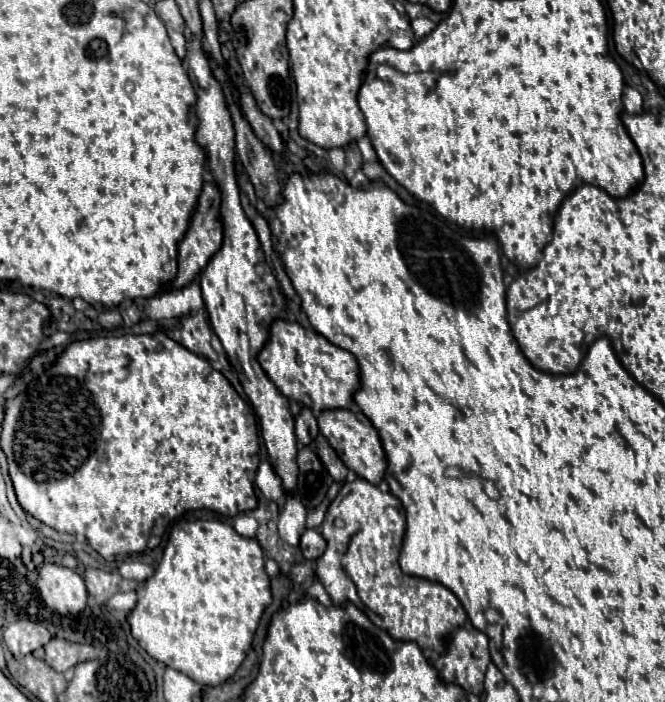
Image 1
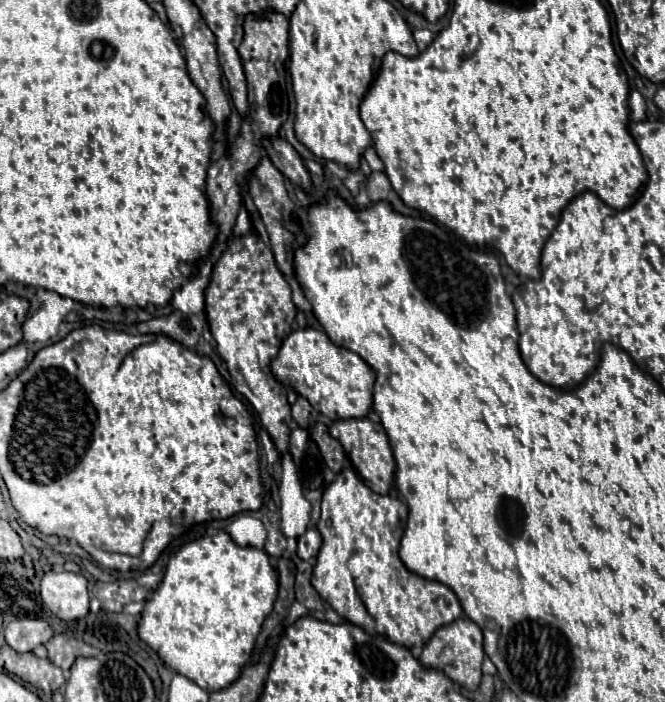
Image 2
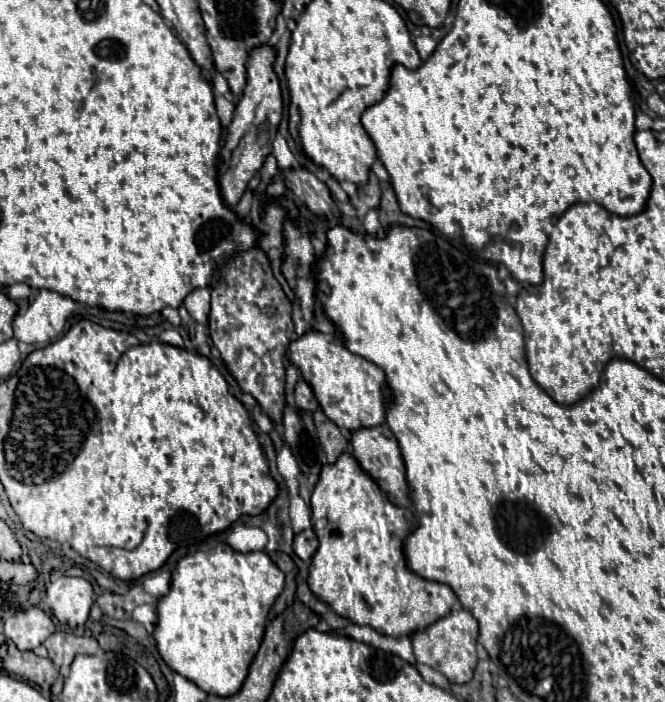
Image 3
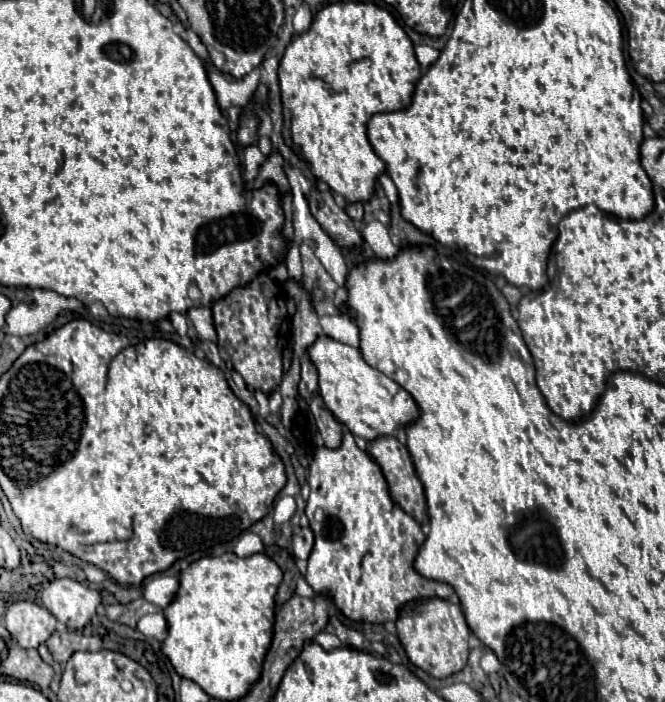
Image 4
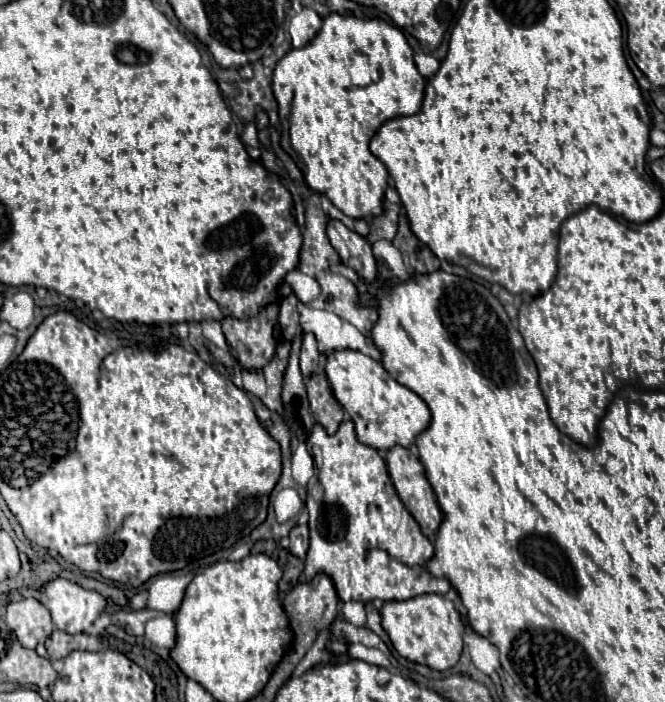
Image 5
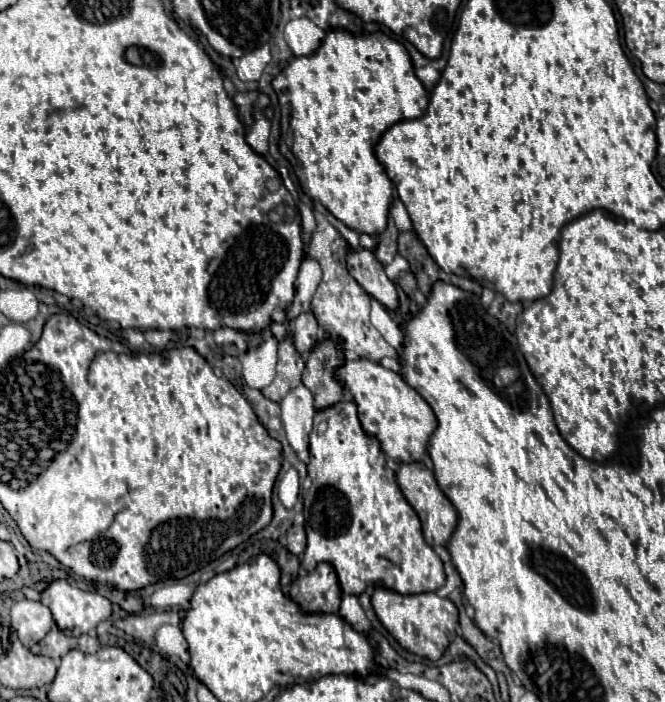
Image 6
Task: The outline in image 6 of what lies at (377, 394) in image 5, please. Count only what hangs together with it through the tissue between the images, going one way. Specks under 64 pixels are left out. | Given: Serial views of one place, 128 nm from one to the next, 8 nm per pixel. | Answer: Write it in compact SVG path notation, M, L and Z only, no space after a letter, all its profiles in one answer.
M360 358L346 362L336 376L340 376L340 380L344 380L344 384L350 388L354 402L358 404L362 428L380 440L386 456L402 464L424 460L428 454L428 438L436 430L438 422L428 402L412 386L408 386L400 374Z

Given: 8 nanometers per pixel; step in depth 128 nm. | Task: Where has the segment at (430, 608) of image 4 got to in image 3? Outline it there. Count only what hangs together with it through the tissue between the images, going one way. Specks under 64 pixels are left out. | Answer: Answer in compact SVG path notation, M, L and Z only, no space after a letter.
M456 608L452 610L448 616L436 620L434 624L430 624L424 630L416 630L414 634L408 636L414 648L414 656L420 664L428 664L432 668L436 668L438 672L442 672L452 684L466 684L472 674L474 674L474 666L476 666L476 638L478 638L478 622L476 618L464 610L464 608Z

